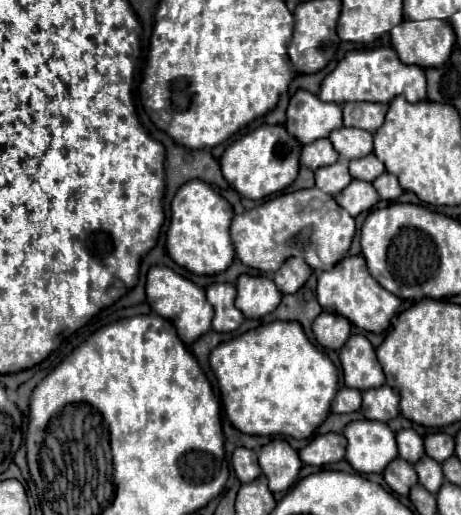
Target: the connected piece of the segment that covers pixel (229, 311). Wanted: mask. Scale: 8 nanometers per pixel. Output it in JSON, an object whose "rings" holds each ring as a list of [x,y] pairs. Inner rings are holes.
{"rings":[[[212,283],[210,287],[206,287],[206,297],[208,303],[214,307],[214,321],[212,321],[214,331],[226,333],[240,327],[244,315],[234,305],[236,287],[232,283]]]}

